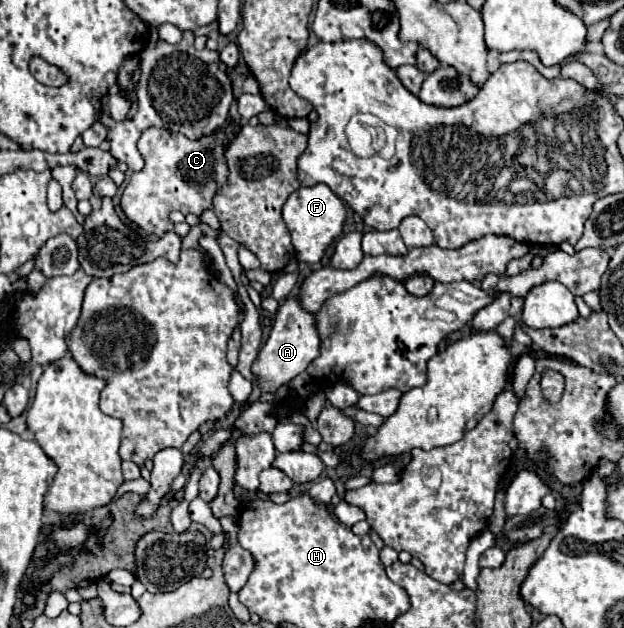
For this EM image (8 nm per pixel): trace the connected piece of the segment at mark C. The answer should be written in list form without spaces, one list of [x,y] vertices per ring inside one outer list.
[[[231,123],[207,137],[189,139],[181,133],[171,133],[169,129],[151,127],[143,131],[139,139],[139,153],[145,159],[145,167],[131,175],[129,185],[121,195],[121,209],[127,219],[131,219],[145,233],[163,237],[173,229],[169,213],[173,209],[181,213],[201,215],[205,209],[213,209],[215,193],[227,185],[227,145],[239,131],[239,123]]]

